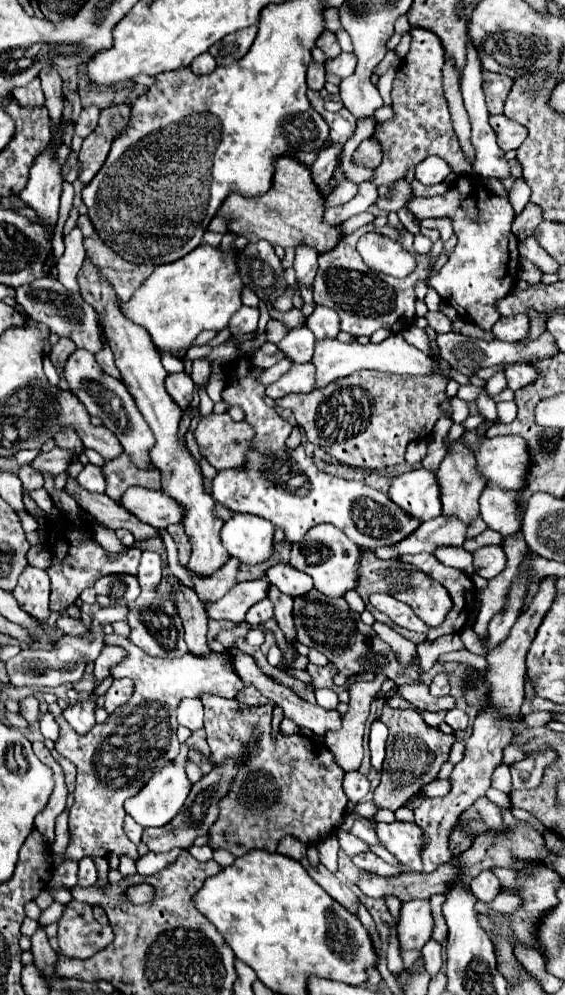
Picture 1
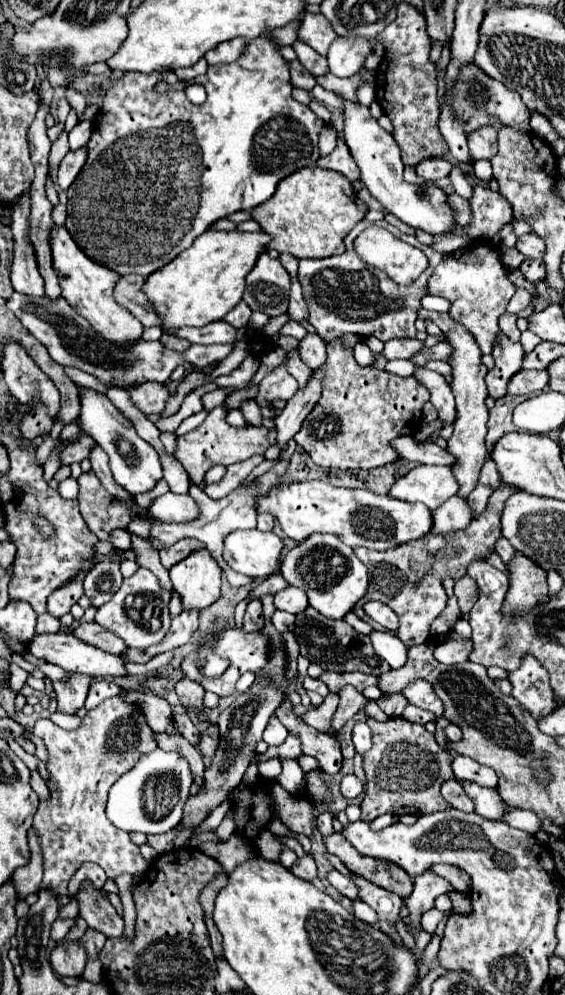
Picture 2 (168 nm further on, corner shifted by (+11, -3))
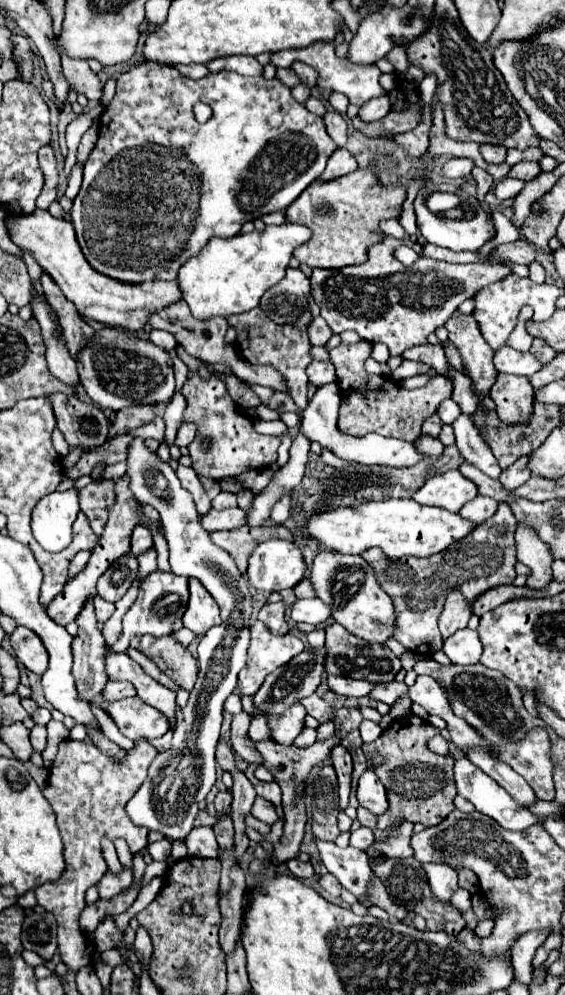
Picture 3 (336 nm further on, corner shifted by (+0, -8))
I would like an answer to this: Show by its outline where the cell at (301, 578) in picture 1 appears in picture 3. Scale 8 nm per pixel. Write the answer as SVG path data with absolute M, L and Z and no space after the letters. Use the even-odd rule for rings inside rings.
M305 598L297 600L291 608L291 618L295 622L307 622L307 624L323 624L329 618L329 608L319 598Z

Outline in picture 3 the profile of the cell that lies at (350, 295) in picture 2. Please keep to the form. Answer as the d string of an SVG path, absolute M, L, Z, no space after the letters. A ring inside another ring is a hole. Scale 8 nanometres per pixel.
M383 236L381 242L369 246L367 262L337 270L313 268L311 296L321 308L321 316L335 334L355 330L363 340L389 346L391 356L403 354L407 348L427 344L427 336L443 326L457 306L473 298L481 286L501 280L511 270L503 264L449 264L421 256L411 266L403 266L395 258L395 250L405 244L421 254L421 246L411 240Z

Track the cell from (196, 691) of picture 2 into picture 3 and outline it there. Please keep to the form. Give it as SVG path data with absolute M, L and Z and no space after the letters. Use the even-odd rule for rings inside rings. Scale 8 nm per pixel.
M143 636L139 642L139 652L157 664L157 668L167 674L177 686L191 692L197 680L197 660L187 648L179 646L173 636L169 638L149 638Z

